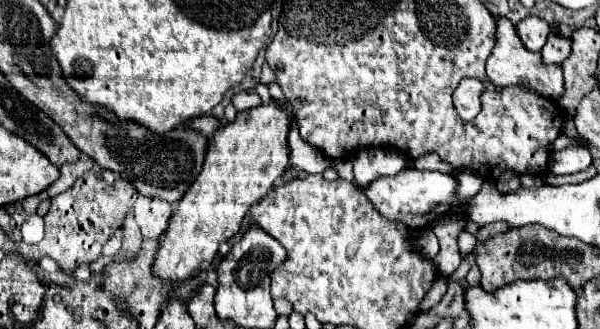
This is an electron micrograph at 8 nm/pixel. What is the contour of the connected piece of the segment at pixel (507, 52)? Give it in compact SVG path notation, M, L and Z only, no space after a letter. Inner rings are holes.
M505 18L497 20L497 44L493 48L493 54L487 60L487 76L489 76L489 80L493 80L493 84L499 84L499 86L523 84L523 86L535 90L539 96L551 98L551 100L559 100L561 94L565 92L561 66L543 64L541 54L539 52L529 52L521 44L521 38L517 36L515 26Z

